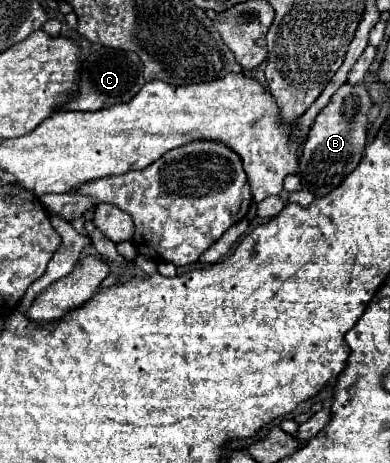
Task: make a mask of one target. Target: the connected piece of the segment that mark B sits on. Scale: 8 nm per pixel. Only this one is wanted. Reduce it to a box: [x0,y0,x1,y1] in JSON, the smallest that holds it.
[299,84,373,196]

